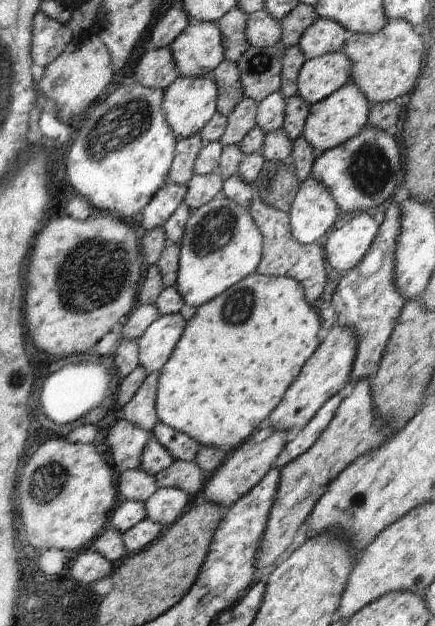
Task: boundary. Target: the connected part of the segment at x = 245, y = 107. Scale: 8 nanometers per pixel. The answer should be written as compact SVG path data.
M247 97L237 104L228 116L225 132L219 140L224 147L239 144L256 127L257 107L258 103Z

